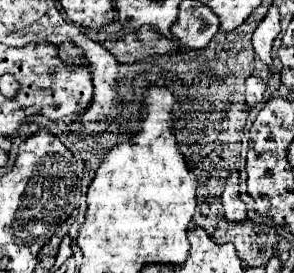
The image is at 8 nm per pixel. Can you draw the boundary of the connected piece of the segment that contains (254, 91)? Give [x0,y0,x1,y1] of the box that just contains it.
[245,75,267,107]

